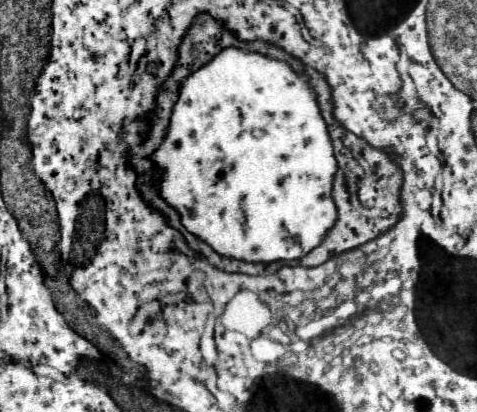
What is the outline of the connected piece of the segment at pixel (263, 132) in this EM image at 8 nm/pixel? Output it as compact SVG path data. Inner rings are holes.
M229 47L229 49L223 49L211 63L207 63L199 71L191 73L179 89L179 101L173 109L167 137L165 137L163 145L151 155L151 159L155 165L159 165L165 171L161 185L159 185L161 197L181 213L183 225L193 235L203 239L219 255L225 255L225 257L251 261L251 263L299 259L321 243L321 239L333 227L333 223L337 219L337 209L331 199L331 183L333 183L333 175L337 171L337 161L333 157L333 147L331 147L331 139L327 133L327 125L319 113L313 89L311 89L307 77L297 75L287 63L263 57L259 53L245 53L245 51Z

